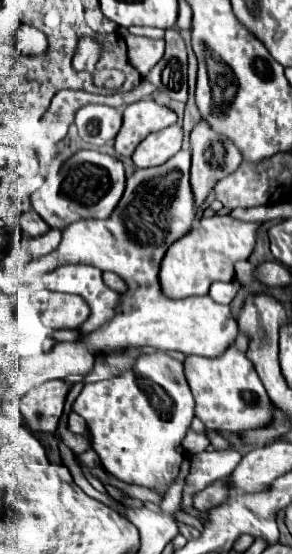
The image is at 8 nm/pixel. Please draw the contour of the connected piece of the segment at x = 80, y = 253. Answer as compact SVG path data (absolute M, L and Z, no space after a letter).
M178 151L164 165L154 169L136 169L126 181L124 197L106 221L72 223L66 227L66 233L62 231L58 251L52 251L50 255L30 263L30 275L42 275L66 263L86 263L120 275L128 285L128 291L118 303L114 319L110 319L106 327L82 335L80 341L58 343L50 349L46 355L46 371L42 380L34 383L34 389L46 381L64 379L74 373L88 375L98 355L122 353L130 347L174 349L186 355L216 357L234 343L238 335L238 323L234 321L228 305L220 305L208 295L186 297L178 301L168 299L162 293L158 279L150 275L160 271L160 261L166 249L190 231L194 215L196 207L190 193L190 151Z

